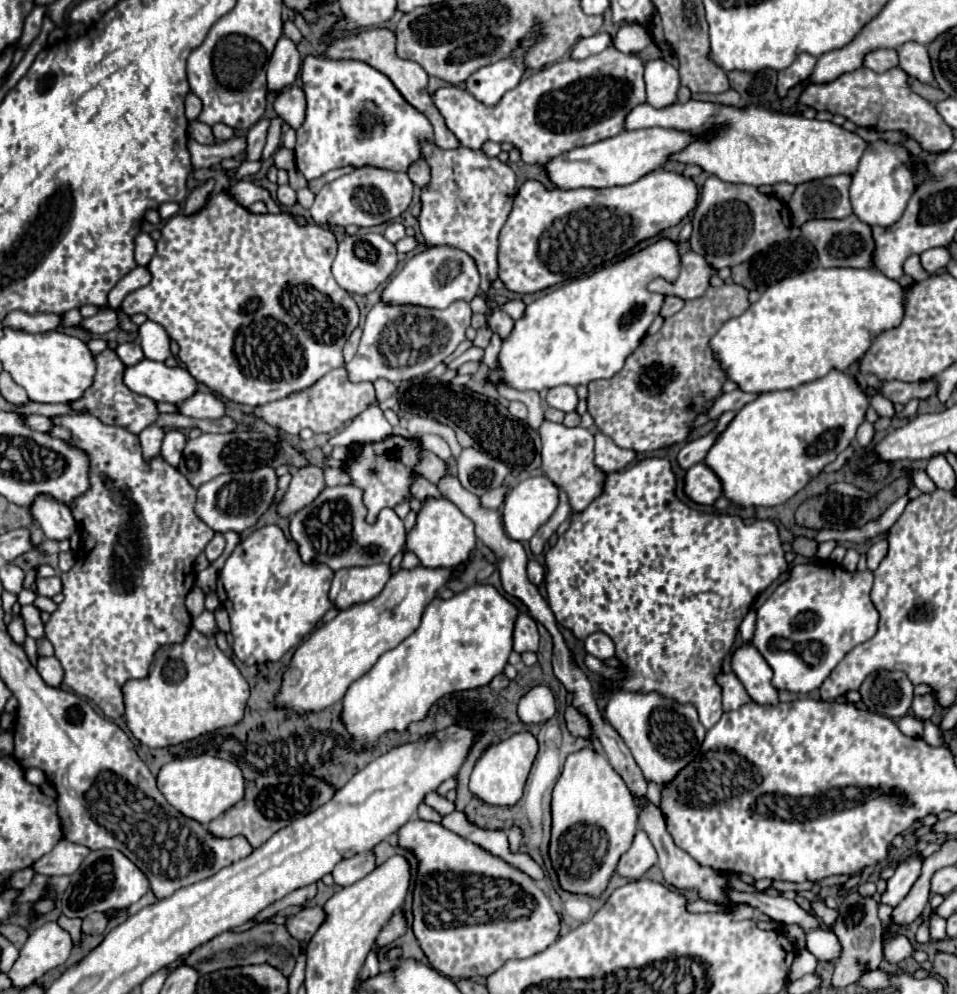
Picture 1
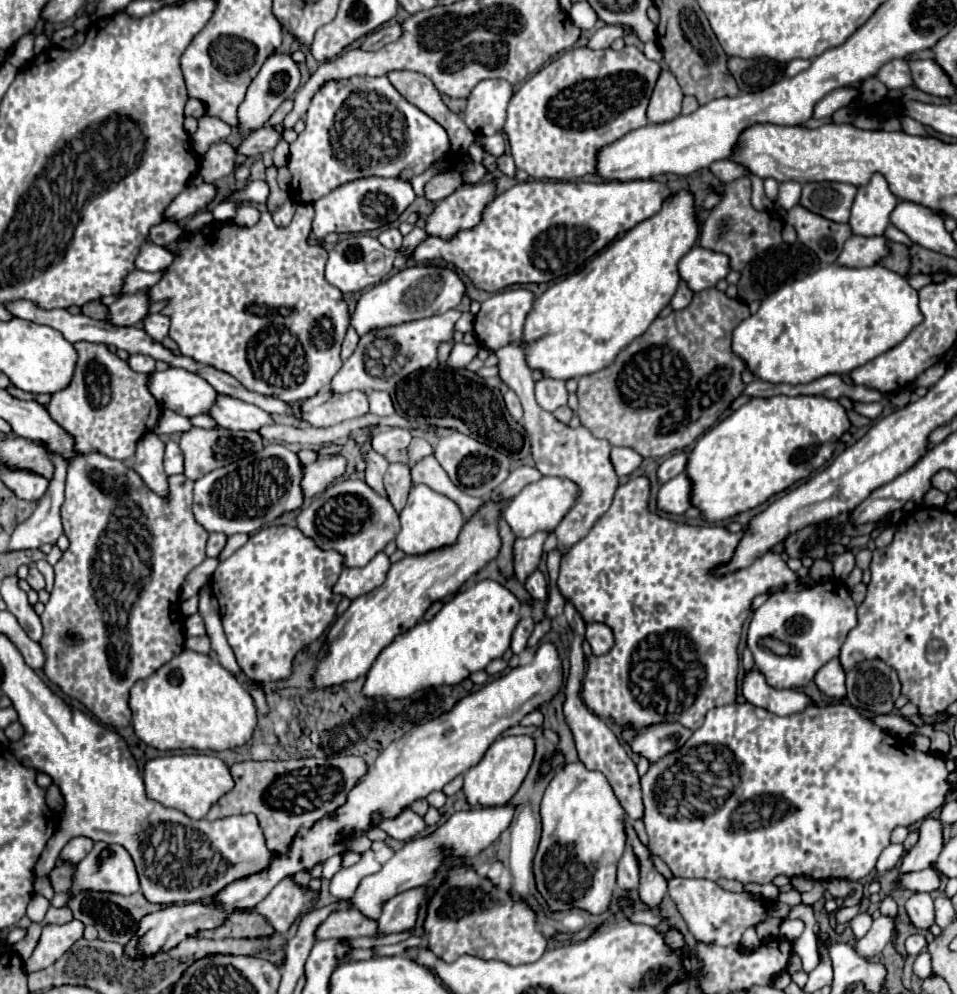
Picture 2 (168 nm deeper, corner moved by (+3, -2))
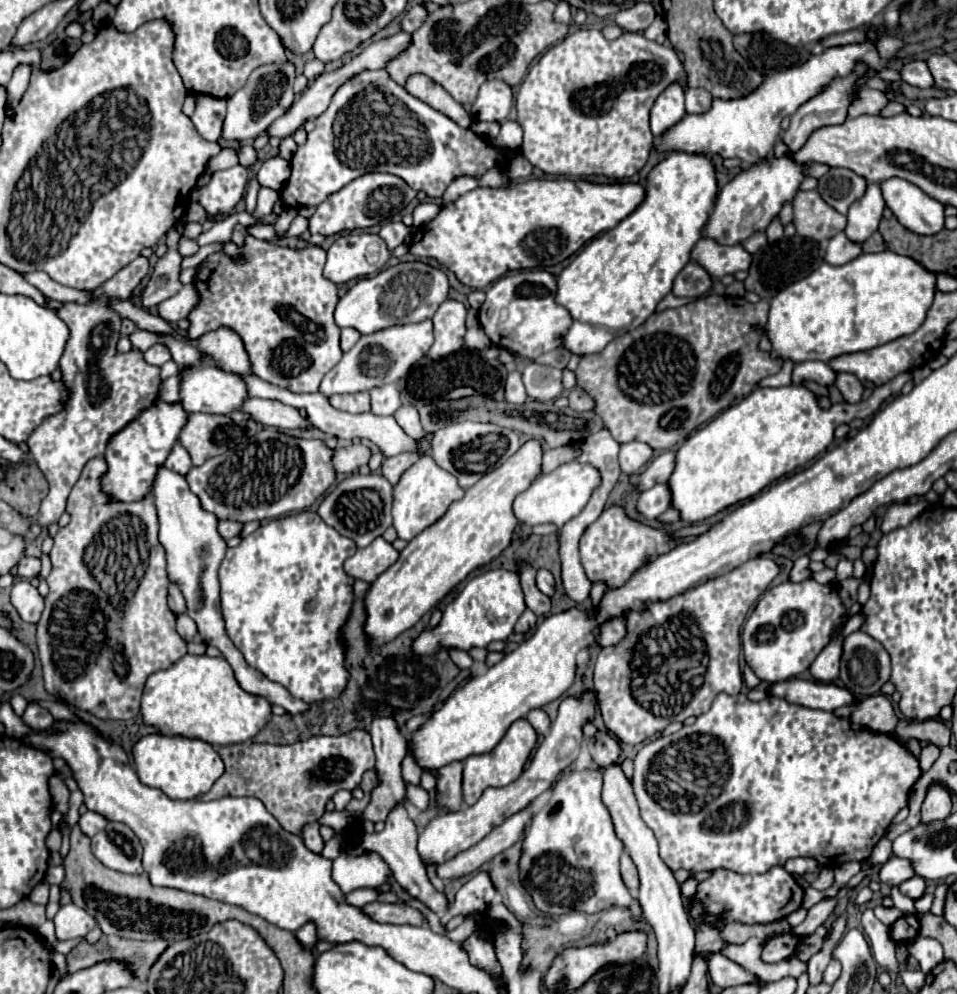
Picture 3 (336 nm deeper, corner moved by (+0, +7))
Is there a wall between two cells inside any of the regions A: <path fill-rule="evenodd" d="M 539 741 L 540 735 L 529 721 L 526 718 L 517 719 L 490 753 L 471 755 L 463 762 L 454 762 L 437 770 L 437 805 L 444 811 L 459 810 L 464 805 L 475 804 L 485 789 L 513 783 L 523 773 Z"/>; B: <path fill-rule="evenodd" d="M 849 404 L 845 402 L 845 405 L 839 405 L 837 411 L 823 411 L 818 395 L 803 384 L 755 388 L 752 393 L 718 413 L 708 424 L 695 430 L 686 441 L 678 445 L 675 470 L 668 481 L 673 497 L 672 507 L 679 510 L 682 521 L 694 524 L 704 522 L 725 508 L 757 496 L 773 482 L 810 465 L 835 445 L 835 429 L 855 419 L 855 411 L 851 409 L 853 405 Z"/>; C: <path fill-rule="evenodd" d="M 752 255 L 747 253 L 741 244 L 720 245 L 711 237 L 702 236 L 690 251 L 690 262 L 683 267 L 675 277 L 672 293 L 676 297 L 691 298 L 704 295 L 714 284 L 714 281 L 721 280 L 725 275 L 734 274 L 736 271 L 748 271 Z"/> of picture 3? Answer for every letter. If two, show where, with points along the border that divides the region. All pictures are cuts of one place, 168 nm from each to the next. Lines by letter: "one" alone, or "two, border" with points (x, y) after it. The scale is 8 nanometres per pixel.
A: two, border (463, 762), (461, 798), (465, 804)
B: one
C: two, border (690, 261), (692, 260), (698, 264), (714, 280)

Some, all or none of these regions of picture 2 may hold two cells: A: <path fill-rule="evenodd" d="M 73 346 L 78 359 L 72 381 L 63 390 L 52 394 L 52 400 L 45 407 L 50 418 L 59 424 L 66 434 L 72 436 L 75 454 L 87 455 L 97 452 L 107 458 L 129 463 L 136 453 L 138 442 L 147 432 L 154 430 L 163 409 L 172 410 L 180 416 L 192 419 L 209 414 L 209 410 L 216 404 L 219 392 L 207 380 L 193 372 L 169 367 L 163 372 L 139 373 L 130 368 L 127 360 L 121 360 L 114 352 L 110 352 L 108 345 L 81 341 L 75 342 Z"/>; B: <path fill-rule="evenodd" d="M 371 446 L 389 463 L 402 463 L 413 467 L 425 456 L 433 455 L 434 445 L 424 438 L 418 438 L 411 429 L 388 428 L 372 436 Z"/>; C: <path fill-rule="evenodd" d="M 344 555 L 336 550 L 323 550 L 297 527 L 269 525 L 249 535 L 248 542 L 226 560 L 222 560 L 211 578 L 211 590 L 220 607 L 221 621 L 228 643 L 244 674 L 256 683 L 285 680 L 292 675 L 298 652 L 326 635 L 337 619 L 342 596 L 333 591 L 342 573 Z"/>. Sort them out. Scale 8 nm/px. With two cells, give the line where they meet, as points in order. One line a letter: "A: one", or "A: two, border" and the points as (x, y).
A: two, border (148, 374), (149, 392), (163, 408)
B: two, border (415, 435), (407, 445), (409, 465)
C: one

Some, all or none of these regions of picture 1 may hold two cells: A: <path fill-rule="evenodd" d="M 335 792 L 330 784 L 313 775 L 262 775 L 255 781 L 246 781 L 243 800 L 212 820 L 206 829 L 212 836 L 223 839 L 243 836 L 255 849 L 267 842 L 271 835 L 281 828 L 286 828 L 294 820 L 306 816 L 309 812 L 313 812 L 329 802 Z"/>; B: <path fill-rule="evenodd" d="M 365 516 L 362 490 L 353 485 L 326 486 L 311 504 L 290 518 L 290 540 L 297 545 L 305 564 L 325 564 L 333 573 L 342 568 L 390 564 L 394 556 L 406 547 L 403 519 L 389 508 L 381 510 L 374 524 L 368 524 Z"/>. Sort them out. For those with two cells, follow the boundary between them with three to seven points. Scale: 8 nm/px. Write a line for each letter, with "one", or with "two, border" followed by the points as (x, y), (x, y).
A: one
B: one

